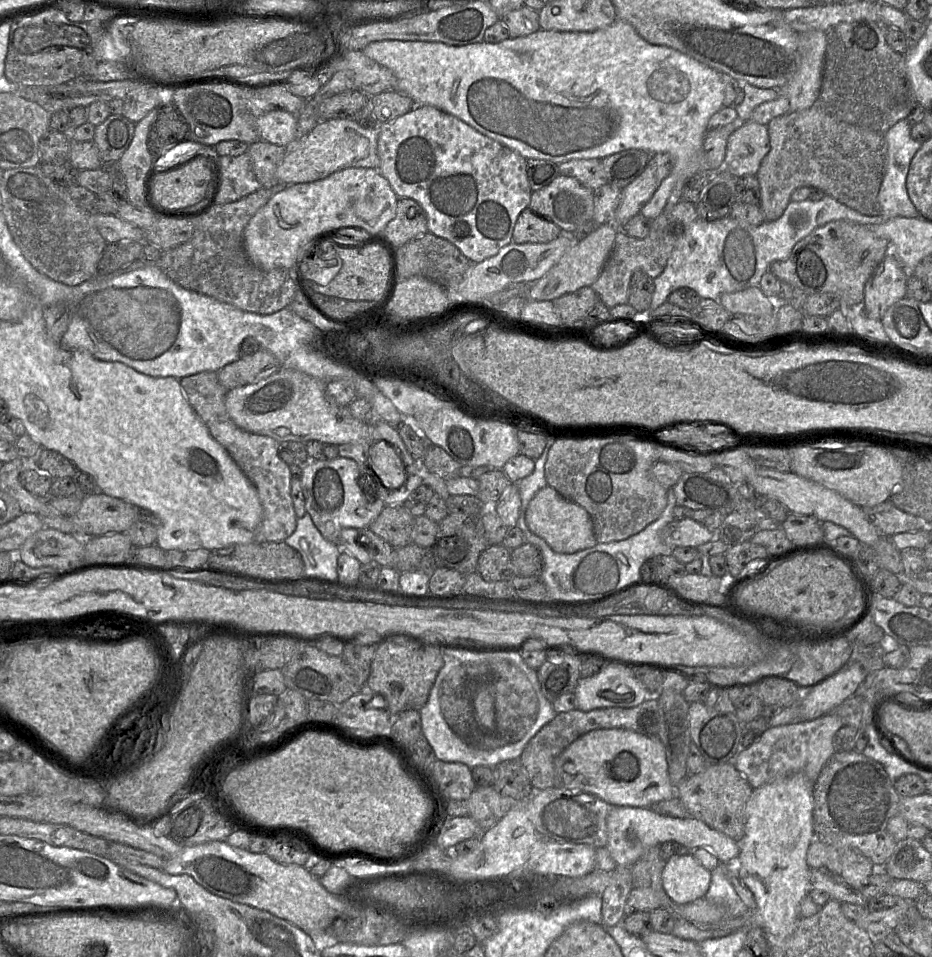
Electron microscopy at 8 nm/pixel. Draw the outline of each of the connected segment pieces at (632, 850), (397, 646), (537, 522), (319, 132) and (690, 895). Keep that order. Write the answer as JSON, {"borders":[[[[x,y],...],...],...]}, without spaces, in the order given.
{"borders":[[[[612,806],[606,823],[607,849],[618,867],[632,867],[648,849],[665,842],[678,843],[689,851],[704,848],[711,852],[720,864],[734,864],[740,853],[740,844],[737,841],[692,816],[679,819],[661,816],[651,808]]],[[[395,634],[386,637],[376,648],[365,687],[385,698],[392,717],[408,709],[420,710],[443,667],[441,649],[424,644],[411,636]]],[[[549,485],[538,491],[530,501],[526,510],[526,524],[532,533],[542,538],[557,553],[573,554],[597,544],[589,513]]],[[[350,118],[322,121],[305,137],[298,137],[285,147],[286,155],[276,177],[279,183],[287,185],[318,181],[345,168],[379,169],[378,129],[365,127]]],[[[688,853],[667,861],[662,881],[663,889],[671,901],[685,905],[705,898],[712,875]]]]}

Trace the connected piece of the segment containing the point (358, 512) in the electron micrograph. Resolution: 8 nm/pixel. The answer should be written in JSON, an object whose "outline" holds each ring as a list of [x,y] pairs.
{"outline":[[[338,456],[333,460],[310,460],[305,463],[301,486],[306,511],[322,536],[334,544],[338,543],[342,529],[360,531],[368,528],[385,507],[384,500],[378,496],[379,492],[360,488],[359,478],[359,467],[349,458]]]}

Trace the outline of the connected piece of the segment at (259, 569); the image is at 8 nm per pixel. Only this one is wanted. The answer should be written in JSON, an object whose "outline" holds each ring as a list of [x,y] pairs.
{"outline":[[[253,542],[249,544],[234,544],[225,548],[210,551],[207,566],[221,570],[234,570],[255,576],[277,578],[291,582],[305,575],[303,561],[300,555],[285,542]]]}

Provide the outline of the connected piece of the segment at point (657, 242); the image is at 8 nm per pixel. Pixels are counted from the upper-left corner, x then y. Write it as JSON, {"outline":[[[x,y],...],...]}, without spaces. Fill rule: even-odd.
{"outline":[[[679,201],[669,212],[662,212],[651,220],[650,232],[644,239],[628,235],[618,228],[613,250],[600,275],[591,285],[593,290],[609,308],[628,303],[631,277],[635,272],[643,272],[654,279],[659,276],[667,261],[688,227],[699,218],[696,206],[688,201]]]}

